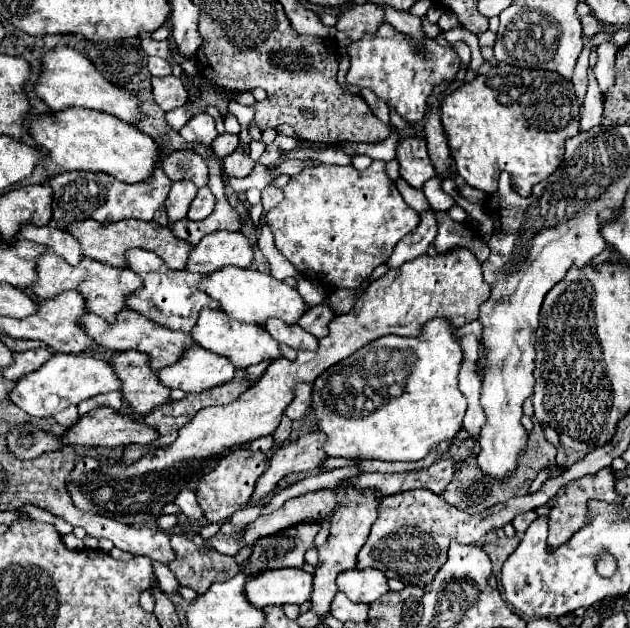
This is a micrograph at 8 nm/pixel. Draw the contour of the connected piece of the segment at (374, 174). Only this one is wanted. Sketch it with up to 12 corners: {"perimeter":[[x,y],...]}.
{"perimeter":[[383,161],[293,175],[267,213],[301,275],[359,287],[419,213]]}

